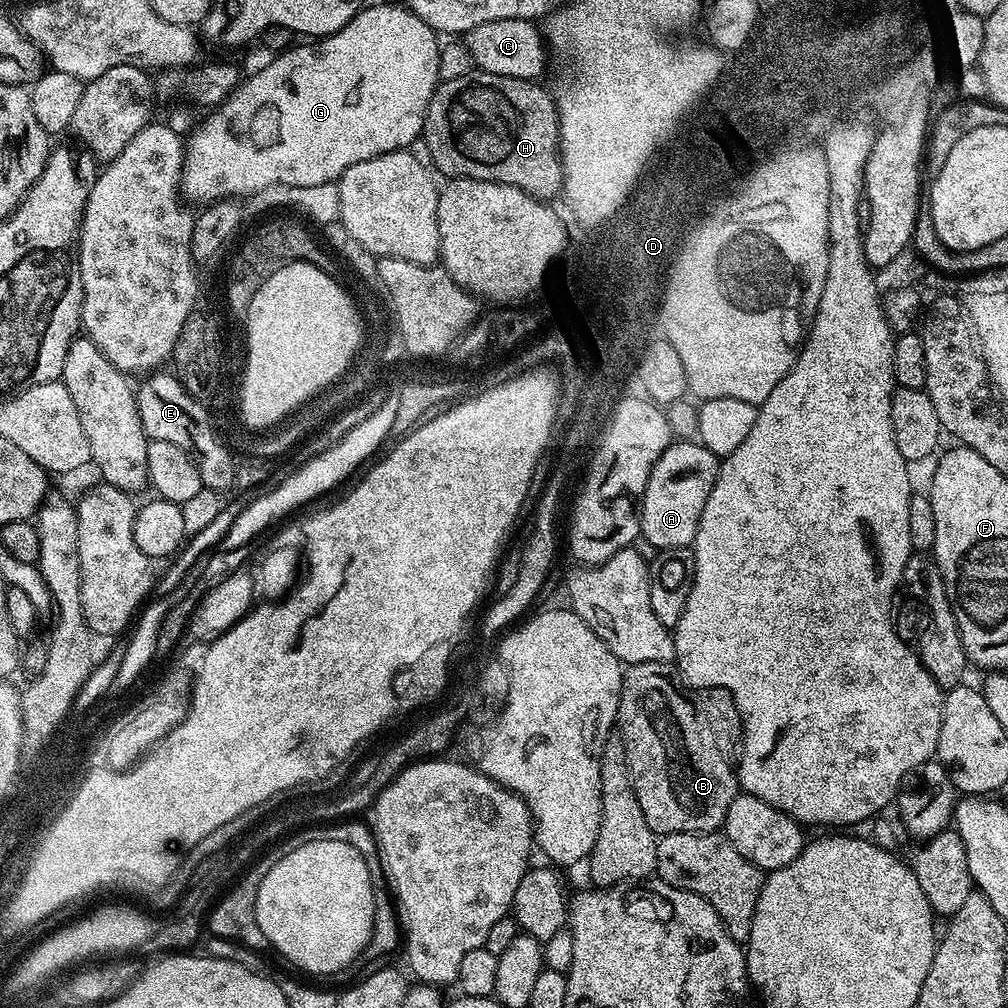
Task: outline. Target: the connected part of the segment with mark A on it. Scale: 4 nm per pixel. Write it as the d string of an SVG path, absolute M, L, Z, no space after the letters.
M676 440L654 462L644 495L638 501L640 535L663 550L686 548L695 541L698 522L702 518L702 506L710 498L710 490L720 471L720 460L706 446L691 440Z

